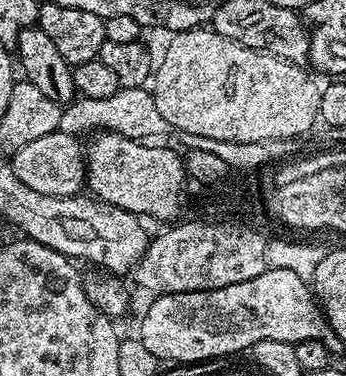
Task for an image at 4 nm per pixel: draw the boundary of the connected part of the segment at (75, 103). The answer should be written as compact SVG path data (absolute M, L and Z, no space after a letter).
M144 86L122 88L114 92L114 96L106 96L102 100L77 97L63 107L59 127L62 132L77 136L84 136L87 130L92 130L91 132L121 134L124 138L137 140L155 139L152 138L155 134L168 129L168 121L158 112L156 102L152 99L151 89Z

